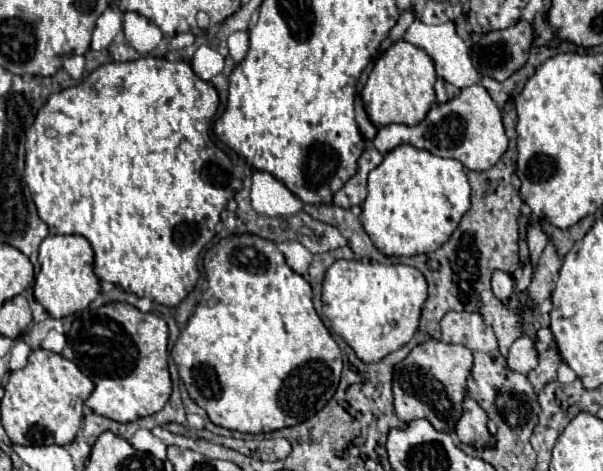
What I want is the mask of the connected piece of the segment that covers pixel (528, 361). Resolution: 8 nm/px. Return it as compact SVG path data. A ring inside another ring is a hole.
M519 337L509 349L507 365L509 365L509 369L523 373L523 375L527 375L531 369L535 369L537 367L535 343L529 337Z

